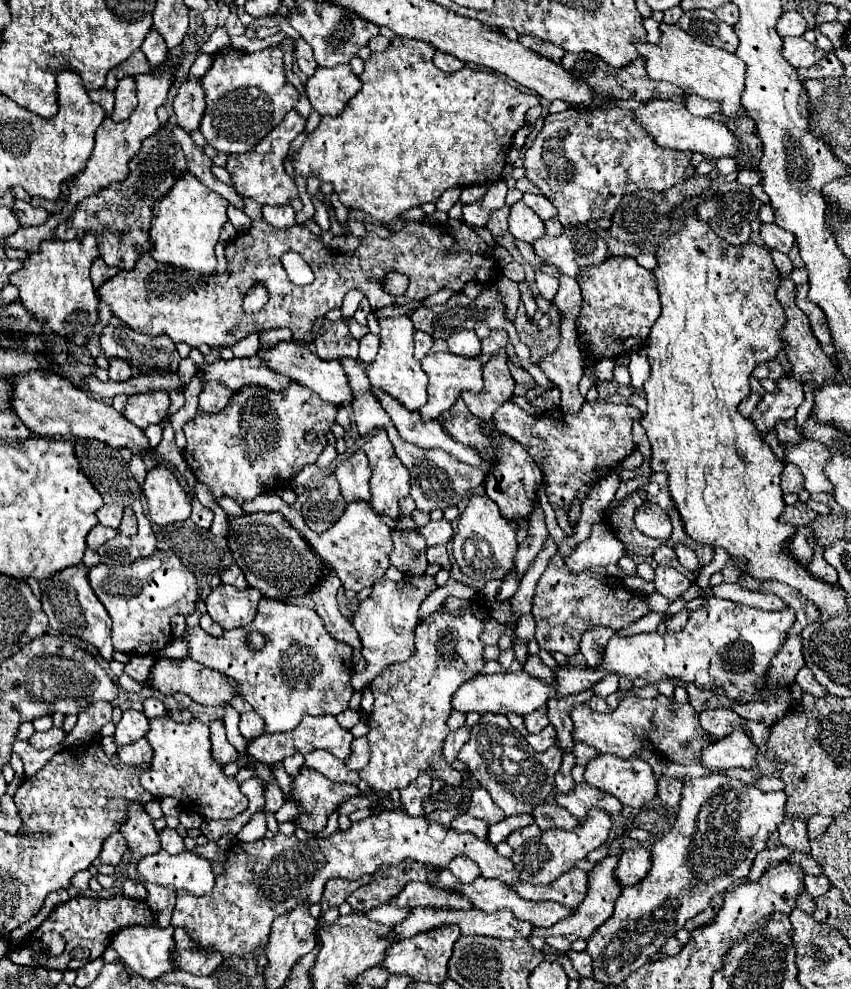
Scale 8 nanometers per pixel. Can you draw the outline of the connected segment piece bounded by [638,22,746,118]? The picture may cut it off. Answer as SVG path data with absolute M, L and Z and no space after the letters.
M660 24L660 44L640 44L638 52L646 60L646 72L650 80L664 80L678 88L682 88L686 94L694 94L706 100L716 100L720 104L720 112L714 114L714 118L736 118L742 114L740 96L744 90L744 76L746 68L742 60L738 60L736 54L730 54L728 50L708 46L704 42L694 40L686 32L682 32L678 26Z

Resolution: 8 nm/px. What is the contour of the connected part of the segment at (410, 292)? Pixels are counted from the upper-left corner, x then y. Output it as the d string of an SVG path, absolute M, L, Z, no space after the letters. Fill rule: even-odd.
M260 218L252 222L248 232L238 234L230 244L230 262L224 274L212 274L204 282L204 278L198 280L192 272L158 264L142 254L132 270L118 272L96 292L100 300L112 308L114 316L124 320L136 332L148 336L168 334L174 342L186 342L196 348L200 344L234 346L252 330L272 328L290 328L296 340L310 340L312 322L328 310L338 308L346 292L352 288L360 288L370 300L370 306L380 310L390 304L404 306L410 300L424 300L442 288L462 292L470 280L480 284L492 284L496 280L498 264L494 258L470 252L450 252L452 248L454 240L444 226L408 222L400 232L394 232L388 238L368 234L362 238L362 244L354 254L342 254L326 248L306 226L296 224L286 230L276 230ZM290 250L298 252L314 270L316 280L312 284L296 286L288 280L280 258ZM394 270L408 270L410 276L410 286L402 296L392 296L384 290L384 280ZM376 278L380 278L380 282L376 282ZM258 282L268 288L270 300L264 310L248 316L242 310L242 298Z

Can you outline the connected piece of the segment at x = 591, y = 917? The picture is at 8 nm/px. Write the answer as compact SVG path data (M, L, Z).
M606 856L604 860L598 862L598 868L592 872L590 876L590 896L584 898L584 902L578 906L578 914L574 914L572 918L566 918L550 928L534 928L532 930L532 936L538 936L538 938L548 938L548 936L568 936L568 934L574 934L578 938L584 938L588 940L592 936L592 932L602 924L606 922L610 916L612 916L612 910L614 910L614 900L620 896L620 890L618 888L618 882L614 880L614 864L618 862L616 856Z

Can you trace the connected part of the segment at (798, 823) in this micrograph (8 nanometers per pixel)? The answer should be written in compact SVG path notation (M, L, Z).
M784 820L778 826L778 832L780 832L780 844L782 846L810 854L810 840L806 834L806 822L804 820Z

